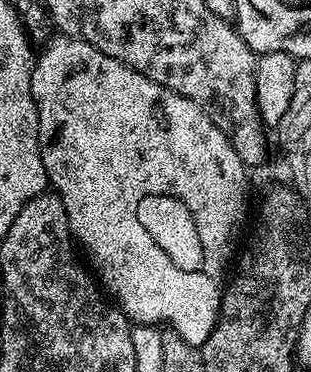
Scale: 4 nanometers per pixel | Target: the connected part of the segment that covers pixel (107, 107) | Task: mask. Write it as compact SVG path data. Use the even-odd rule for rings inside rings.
M56 36L50 39L49 46L42 53L40 50L36 54L31 75L31 91L33 101L37 105L37 146L41 148L41 158L45 173L49 176L49 185L63 199L63 207L67 207L67 219L74 242L80 246L83 253L85 248L84 256L93 260L92 268L104 292L112 298L130 322L168 327L187 343L201 345L207 335L211 335L217 316L221 313L221 294L227 281L225 260L229 257L229 244L232 243L233 232L236 231L237 224L244 219L245 208L249 205L249 177L245 174L248 173L247 166L239 159L235 147L231 147L227 135L223 135L223 131L219 131L219 127L211 123L209 116L191 98L155 83L146 73L135 71L130 65L99 51L91 43L81 41L77 37Z

